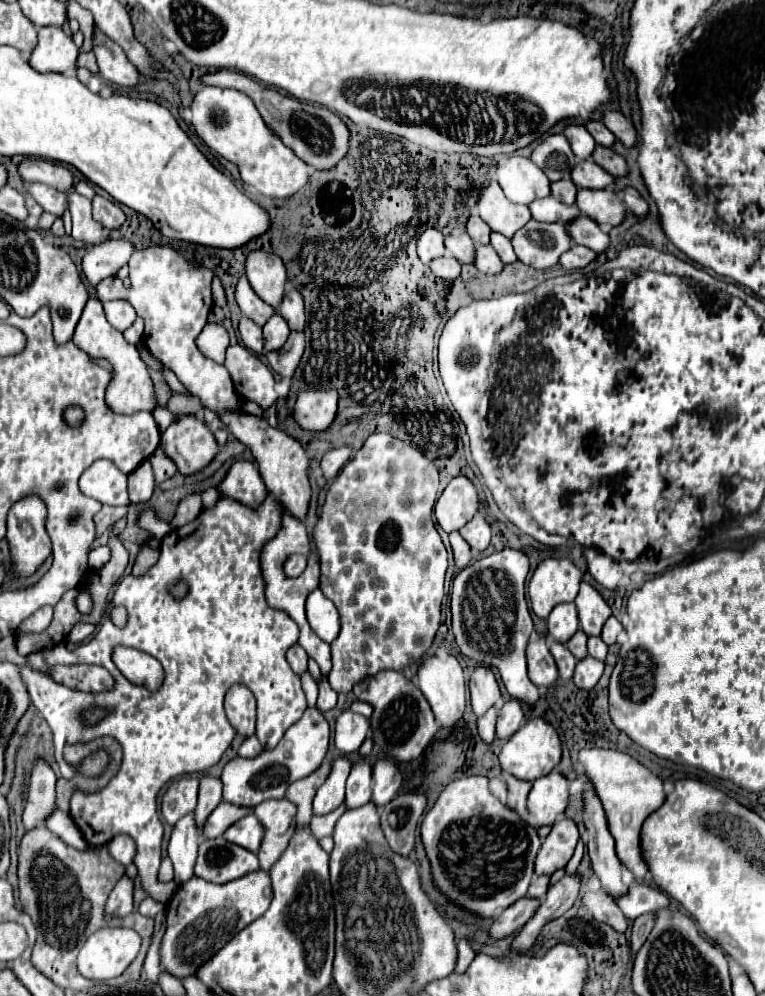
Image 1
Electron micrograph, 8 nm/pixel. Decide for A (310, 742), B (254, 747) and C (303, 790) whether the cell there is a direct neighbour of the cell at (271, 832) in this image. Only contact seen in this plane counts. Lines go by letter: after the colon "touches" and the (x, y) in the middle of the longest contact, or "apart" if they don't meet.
A: touches (269, 799)
B: apart
C: touches (296, 811)

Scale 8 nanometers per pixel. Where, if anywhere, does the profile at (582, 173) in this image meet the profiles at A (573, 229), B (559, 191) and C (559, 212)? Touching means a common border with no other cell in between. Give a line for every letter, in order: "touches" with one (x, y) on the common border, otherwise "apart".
A: apart
B: touches (573, 182)
C: apart

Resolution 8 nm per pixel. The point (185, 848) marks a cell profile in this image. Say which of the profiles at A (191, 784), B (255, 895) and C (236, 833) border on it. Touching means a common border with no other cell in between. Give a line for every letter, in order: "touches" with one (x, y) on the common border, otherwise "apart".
A: touches (182, 817)
B: touches (186, 881)
C: apart

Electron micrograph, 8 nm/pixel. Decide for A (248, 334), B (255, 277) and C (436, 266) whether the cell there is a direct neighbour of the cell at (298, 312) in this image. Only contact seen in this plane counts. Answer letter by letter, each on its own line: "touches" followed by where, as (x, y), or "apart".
A: apart
B: touches (282, 297)
C: apart

